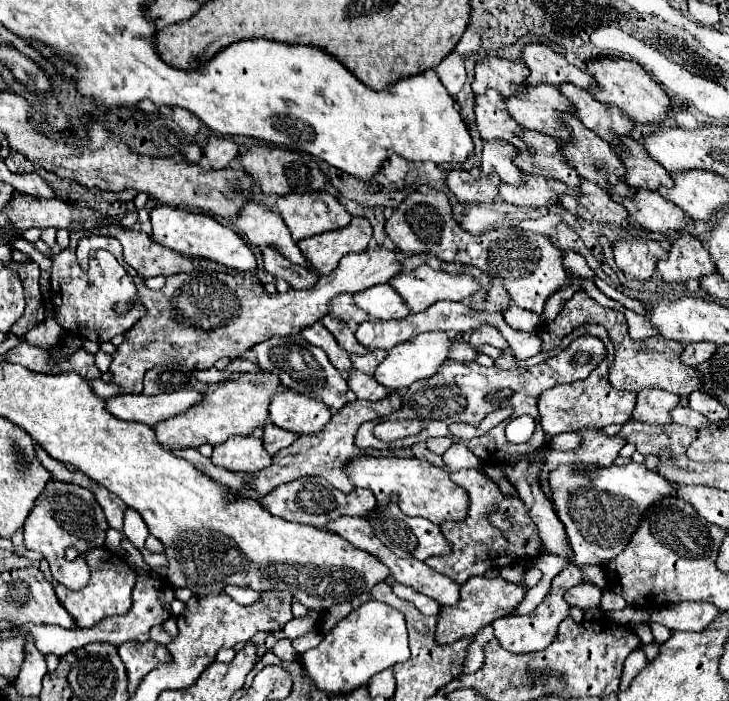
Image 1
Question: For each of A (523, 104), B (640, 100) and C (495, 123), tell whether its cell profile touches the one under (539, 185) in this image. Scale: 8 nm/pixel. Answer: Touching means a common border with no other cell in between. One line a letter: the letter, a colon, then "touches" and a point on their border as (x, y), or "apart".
A: apart
B: apart
C: apart

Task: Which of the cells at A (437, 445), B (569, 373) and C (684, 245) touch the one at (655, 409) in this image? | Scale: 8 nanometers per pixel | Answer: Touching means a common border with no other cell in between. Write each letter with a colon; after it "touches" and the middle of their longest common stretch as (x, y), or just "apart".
A: apart
B: apart
C: apart

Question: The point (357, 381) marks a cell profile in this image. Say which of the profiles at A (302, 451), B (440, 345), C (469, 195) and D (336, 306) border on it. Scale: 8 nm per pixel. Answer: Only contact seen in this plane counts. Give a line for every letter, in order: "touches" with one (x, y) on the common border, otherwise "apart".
A: touches (374, 400)
B: touches (381, 384)
C: apart
D: apart

